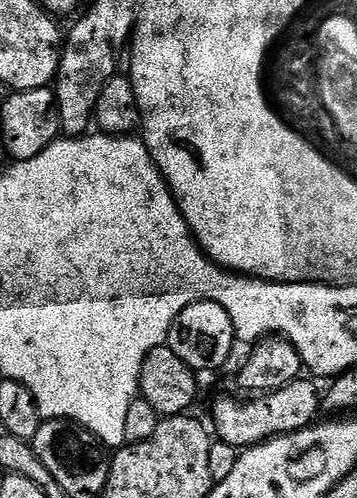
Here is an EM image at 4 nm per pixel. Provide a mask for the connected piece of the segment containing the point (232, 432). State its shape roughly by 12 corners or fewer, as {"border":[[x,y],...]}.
{"border":[[312,380],[213,405],[216,436],[238,451],[310,428]]}

